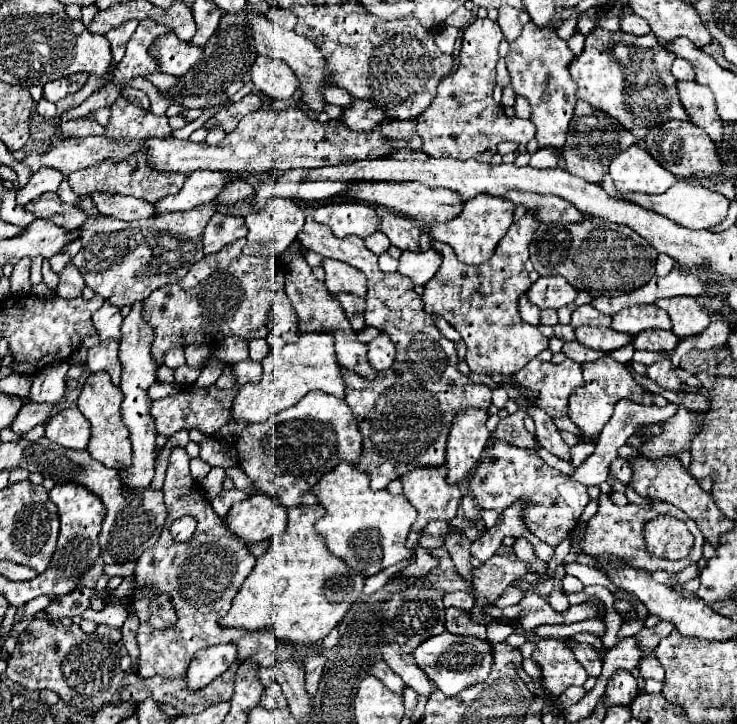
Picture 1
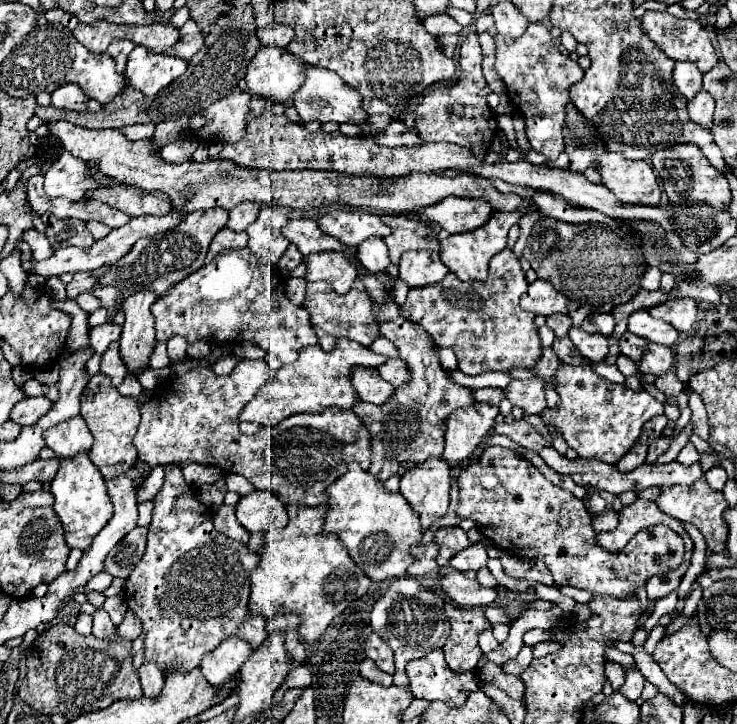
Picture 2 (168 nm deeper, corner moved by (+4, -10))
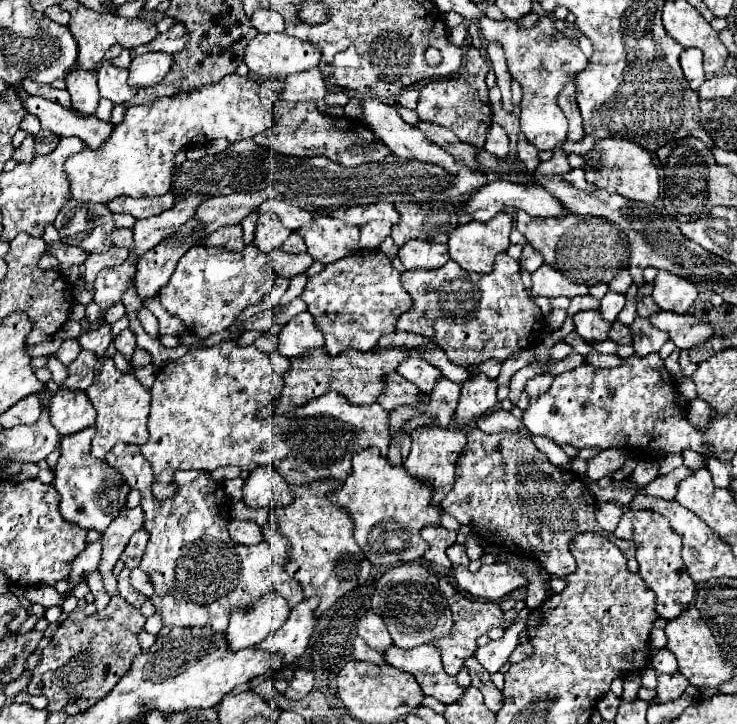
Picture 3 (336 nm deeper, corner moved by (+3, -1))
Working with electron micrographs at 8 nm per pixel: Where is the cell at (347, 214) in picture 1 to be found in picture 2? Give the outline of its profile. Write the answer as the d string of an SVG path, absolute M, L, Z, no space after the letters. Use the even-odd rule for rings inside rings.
M333 210L319 220L319 228L343 242L345 246L359 246L363 240L371 236L385 238L391 234L391 228L381 222L381 216L369 212L347 212Z

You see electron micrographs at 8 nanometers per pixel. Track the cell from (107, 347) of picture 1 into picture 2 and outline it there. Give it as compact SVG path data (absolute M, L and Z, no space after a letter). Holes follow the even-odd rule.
M111 342L107 352L103 354L101 372L107 374L115 382L113 386L119 386L123 378L127 376L127 370L123 370L123 358L119 358L119 342Z

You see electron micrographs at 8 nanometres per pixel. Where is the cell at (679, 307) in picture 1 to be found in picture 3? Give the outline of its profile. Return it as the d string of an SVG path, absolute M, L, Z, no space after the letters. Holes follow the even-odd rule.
M660 271L658 277L654 279L654 291L652 291L654 303L662 311L672 311L672 313L690 313L690 307L698 299L698 289L692 285L692 281L678 277L668 271Z

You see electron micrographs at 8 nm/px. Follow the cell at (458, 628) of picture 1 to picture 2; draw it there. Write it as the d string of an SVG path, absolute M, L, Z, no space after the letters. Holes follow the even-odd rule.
M445 604L445 612L451 622L451 636L447 638L443 652L447 666L453 672L467 672L473 670L483 656L479 648L479 634L491 626L491 622L485 618L483 608L455 608L451 604Z

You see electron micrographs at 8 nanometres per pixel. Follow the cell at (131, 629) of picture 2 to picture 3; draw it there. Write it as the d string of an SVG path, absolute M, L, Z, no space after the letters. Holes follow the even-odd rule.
M124 569L124 571L118 575L118 589L120 589L120 595L122 595L122 599L124 599L126 603L130 603L130 605L134 605L134 607L142 607L142 603L144 603L148 597L142 595L142 593L138 593L138 591L134 591L134 589L130 587L128 575L130 575L128 569Z

